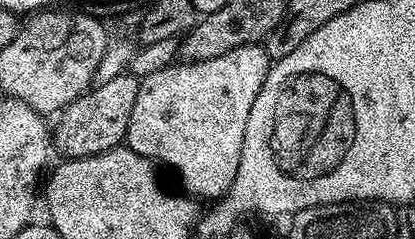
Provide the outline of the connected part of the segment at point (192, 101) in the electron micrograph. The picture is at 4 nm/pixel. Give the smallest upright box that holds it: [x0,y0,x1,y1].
[125,45,273,200]

